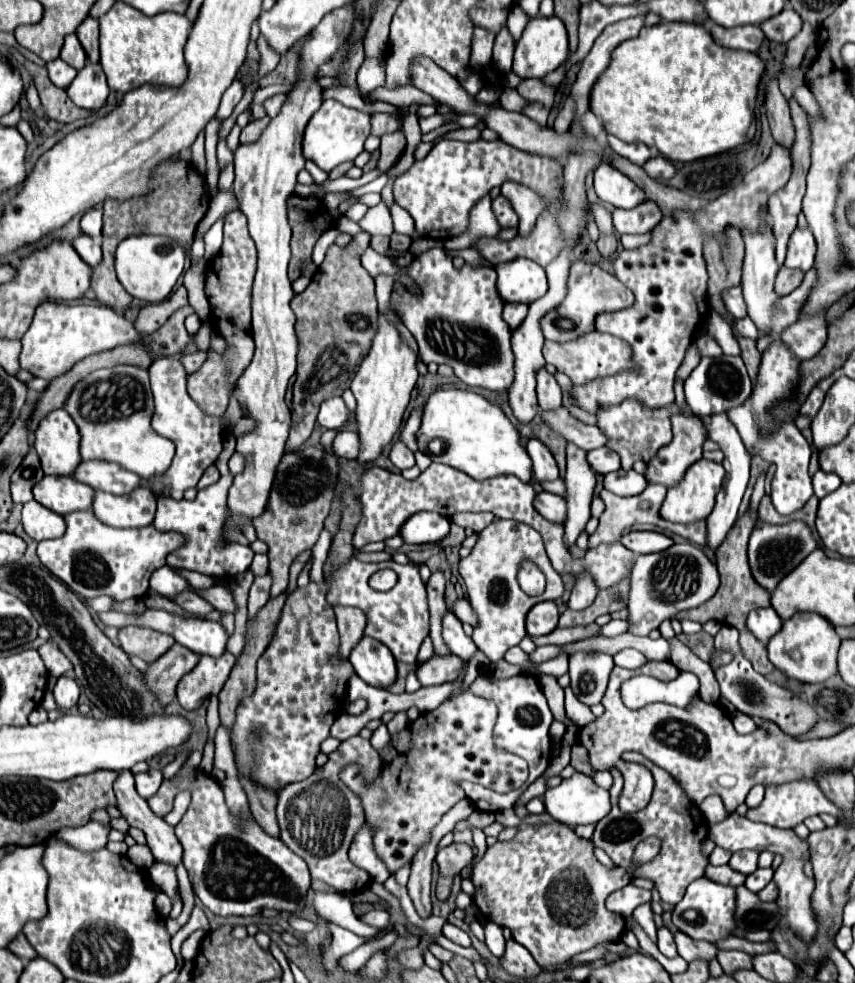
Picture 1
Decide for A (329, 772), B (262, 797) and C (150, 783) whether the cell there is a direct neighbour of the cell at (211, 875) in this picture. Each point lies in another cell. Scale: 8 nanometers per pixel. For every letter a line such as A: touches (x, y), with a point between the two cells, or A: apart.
A: touches (296, 855)
B: touches (261, 827)
C: touches (156, 792)

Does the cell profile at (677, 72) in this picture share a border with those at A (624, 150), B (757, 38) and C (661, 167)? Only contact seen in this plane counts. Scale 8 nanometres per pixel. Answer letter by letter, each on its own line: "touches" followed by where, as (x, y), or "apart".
A: touches (631, 142)
B: touches (728, 47)
C: touches (667, 158)

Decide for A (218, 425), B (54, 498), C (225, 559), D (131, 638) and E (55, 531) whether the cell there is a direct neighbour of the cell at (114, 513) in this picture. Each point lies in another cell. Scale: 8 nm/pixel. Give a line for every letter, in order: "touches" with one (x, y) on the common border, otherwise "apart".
A: touches (153, 491)
B: touches (93, 499)
C: touches (155, 509)
D: apart
E: apart

